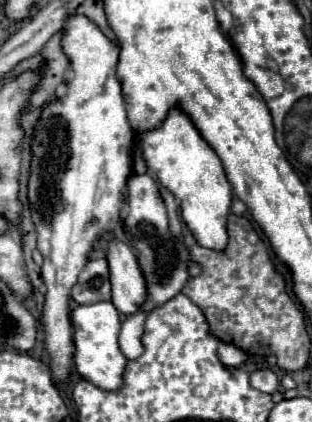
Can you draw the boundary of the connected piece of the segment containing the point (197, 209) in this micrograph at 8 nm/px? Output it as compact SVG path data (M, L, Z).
M174 105L160 127L138 135L142 145L142 157L148 165L148 173L158 179L174 197L182 201L182 219L194 233L202 247L222 251L226 247L226 217L232 205L232 187L226 179L220 157L204 141L192 119Z

